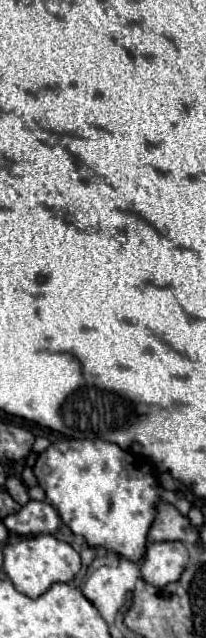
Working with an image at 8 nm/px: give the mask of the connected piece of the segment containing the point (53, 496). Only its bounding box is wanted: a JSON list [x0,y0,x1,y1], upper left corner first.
[33,439,159,563]

